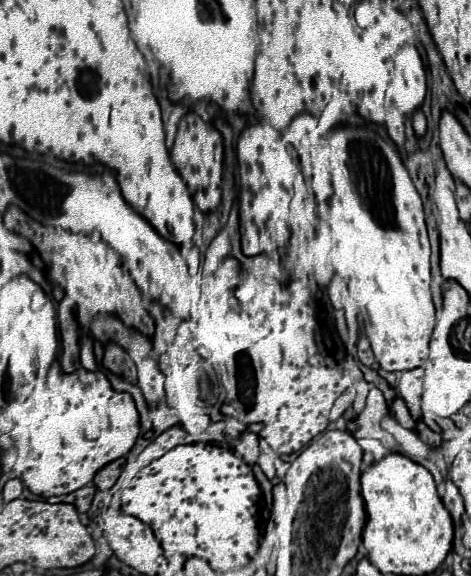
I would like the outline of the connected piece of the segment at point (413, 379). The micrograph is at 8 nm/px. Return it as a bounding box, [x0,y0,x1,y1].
[398,368,424,422]

